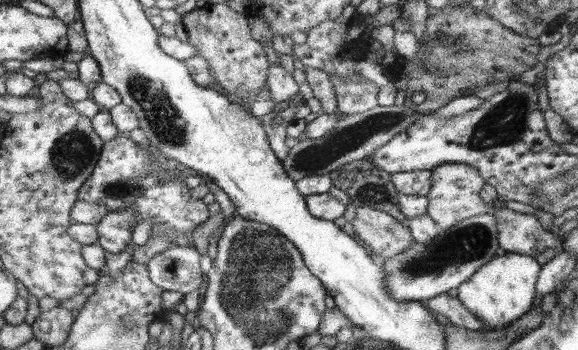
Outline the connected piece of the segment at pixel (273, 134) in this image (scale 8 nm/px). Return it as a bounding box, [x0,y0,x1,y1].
[262,97,306,162]

